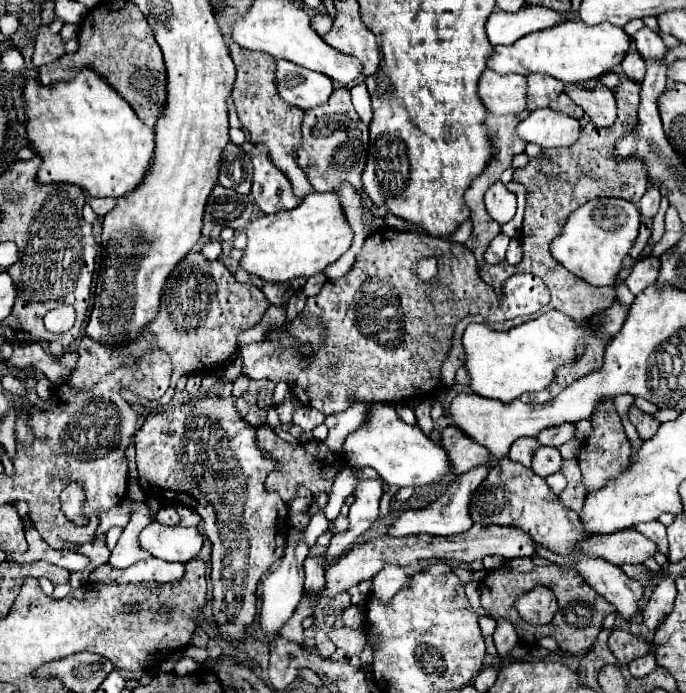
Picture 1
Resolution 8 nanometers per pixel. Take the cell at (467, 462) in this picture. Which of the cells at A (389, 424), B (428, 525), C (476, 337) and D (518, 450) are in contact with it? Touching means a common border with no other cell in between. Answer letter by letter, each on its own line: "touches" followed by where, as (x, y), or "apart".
A: touches (448, 457)
B: touches (472, 468)
C: apart
D: apart

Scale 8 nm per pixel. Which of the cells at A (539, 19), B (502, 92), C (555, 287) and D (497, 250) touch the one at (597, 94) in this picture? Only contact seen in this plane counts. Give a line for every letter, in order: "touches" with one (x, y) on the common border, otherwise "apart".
A: apart
B: apart
C: touches (613, 122)
D: apart

